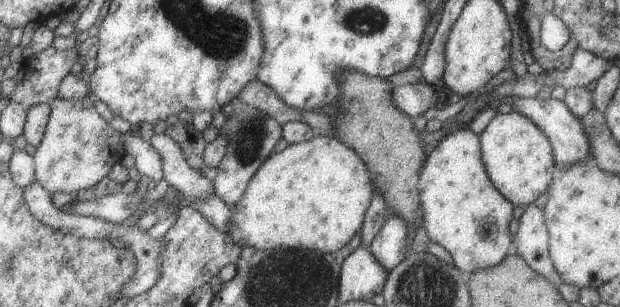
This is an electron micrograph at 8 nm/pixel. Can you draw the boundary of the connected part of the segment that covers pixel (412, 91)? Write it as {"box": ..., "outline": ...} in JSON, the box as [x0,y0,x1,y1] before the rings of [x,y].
{"box":[391,80,436,119],"outline":[[[422,80],[414,84],[394,86],[391,89],[391,98],[400,111],[412,115],[414,119],[425,115],[436,99],[434,86]]]}

